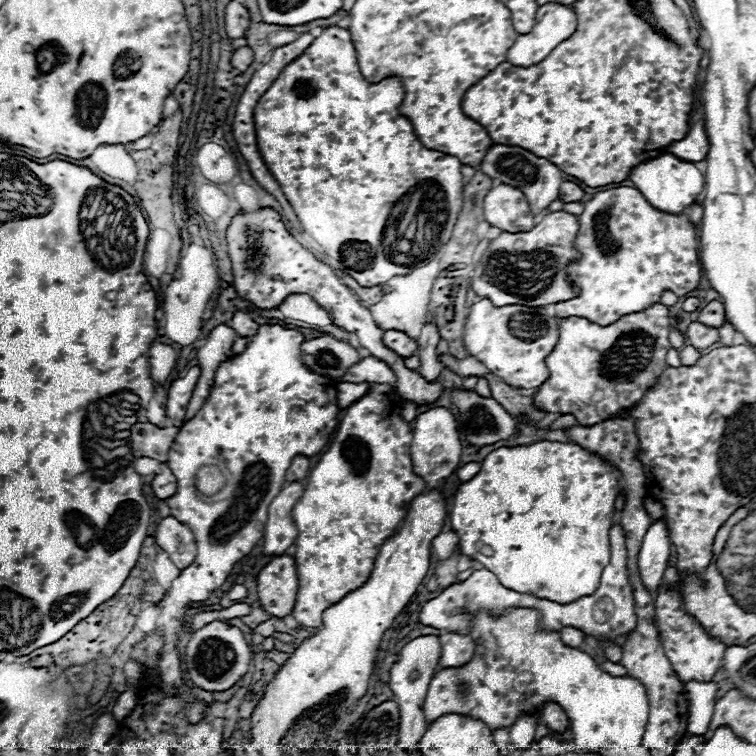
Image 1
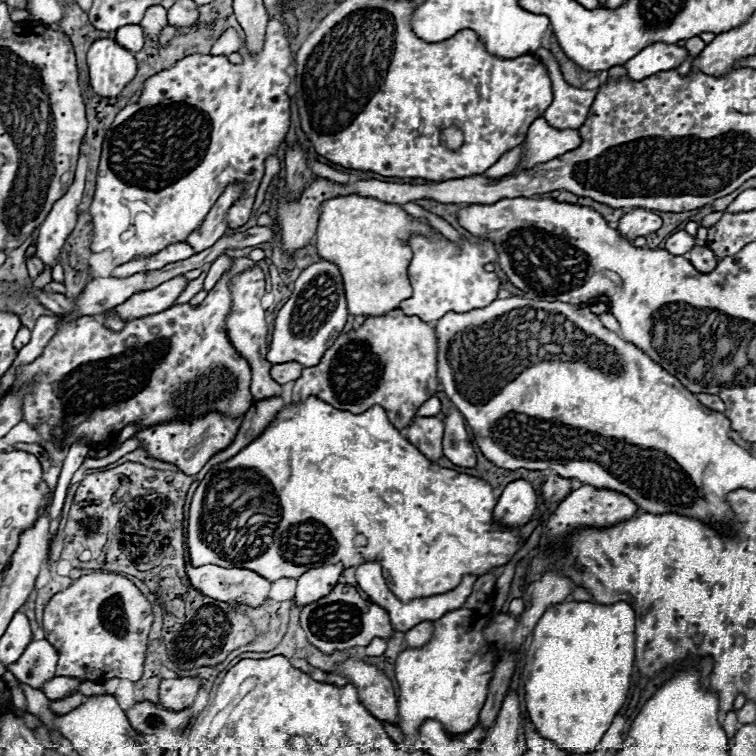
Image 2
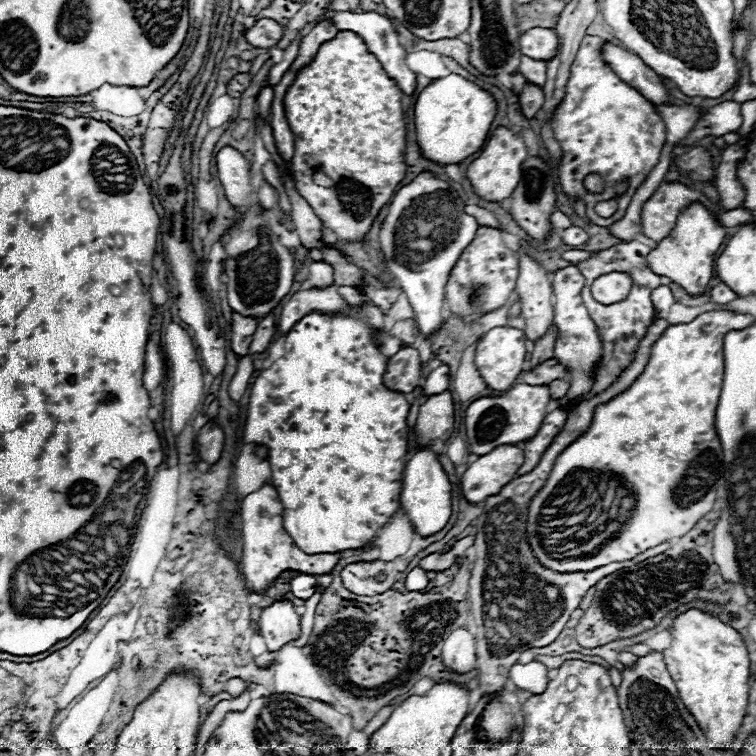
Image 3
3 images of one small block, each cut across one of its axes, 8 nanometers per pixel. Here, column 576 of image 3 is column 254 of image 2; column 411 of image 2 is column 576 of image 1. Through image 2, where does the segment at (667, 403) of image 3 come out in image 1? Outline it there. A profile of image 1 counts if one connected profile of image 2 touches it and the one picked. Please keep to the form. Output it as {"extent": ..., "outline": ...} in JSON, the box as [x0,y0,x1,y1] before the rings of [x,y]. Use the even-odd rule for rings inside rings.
{"extent":[450,440,620,604],"outline":[[[542,440],[530,446],[502,446],[482,460],[480,472],[468,484],[458,488],[450,522],[460,538],[460,552],[494,572],[506,588],[570,604],[598,588],[600,572],[610,560],[608,532],[620,488],[620,470],[578,444]]]}

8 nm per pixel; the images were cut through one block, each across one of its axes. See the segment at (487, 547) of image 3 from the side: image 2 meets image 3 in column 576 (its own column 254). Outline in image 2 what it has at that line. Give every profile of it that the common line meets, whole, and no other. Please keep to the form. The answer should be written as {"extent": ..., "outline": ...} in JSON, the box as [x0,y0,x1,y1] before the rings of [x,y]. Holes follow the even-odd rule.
{"extent":[186,396,284,606],"outline":[[[272,396],[272,398],[264,398],[264,400],[258,400],[256,404],[250,406],[250,410],[244,414],[242,418],[242,424],[240,424],[240,430],[234,438],[234,442],[224,448],[222,452],[214,454],[208,464],[196,474],[196,482],[190,486],[188,490],[188,496],[186,496],[186,502],[192,500],[192,492],[196,490],[196,484],[204,478],[204,474],[208,472],[208,468],[212,468],[212,464],[220,464],[220,460],[228,460],[232,456],[236,456],[236,452],[240,452],[240,448],[244,448],[244,444],[250,444],[276,416],[276,412],[280,412],[280,408],[284,406],[282,398],[280,396]],[[206,564],[206,566],[186,566],[186,574],[190,584],[200,590],[204,596],[214,600],[228,600],[228,602],[246,602],[250,606],[262,606],[268,598],[270,582],[264,580],[260,574],[240,568],[228,570],[222,566]]]}

